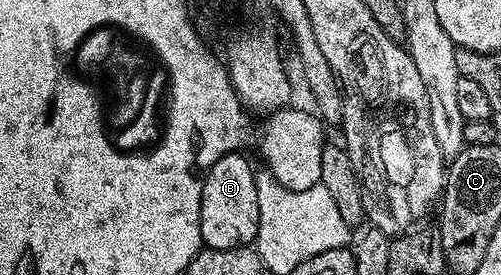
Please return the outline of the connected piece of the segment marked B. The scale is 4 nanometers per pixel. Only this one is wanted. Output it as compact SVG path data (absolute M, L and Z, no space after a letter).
M234 151L223 155L205 170L201 183L201 240L210 249L244 249L257 240L259 195L255 191L257 173L244 157Z

